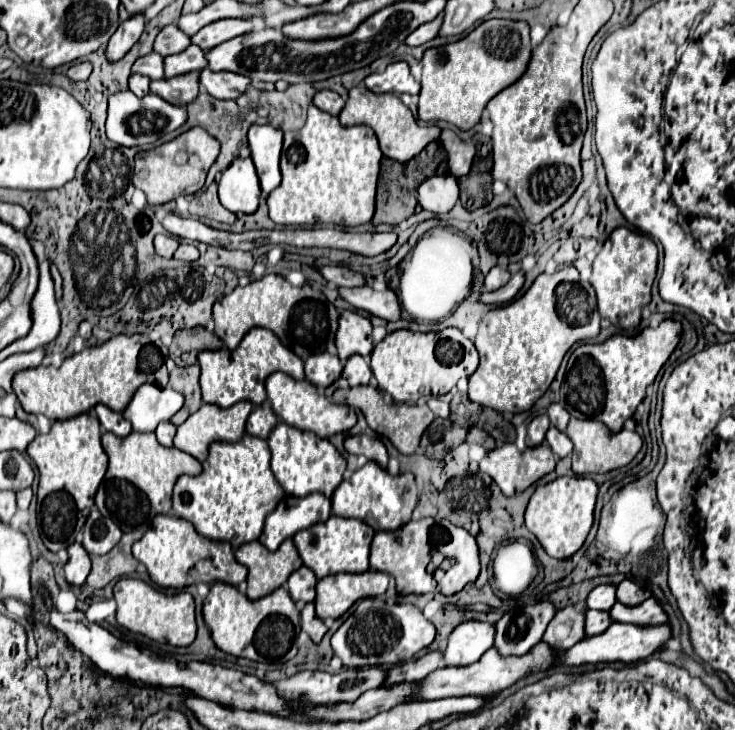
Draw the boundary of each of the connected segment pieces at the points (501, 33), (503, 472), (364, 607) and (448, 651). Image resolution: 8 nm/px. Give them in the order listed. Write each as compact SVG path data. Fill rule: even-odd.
M485 20L479 24L473 32L469 32L465 38L439 46L429 48L423 54L423 76L421 76L421 92L419 92L419 120L445 120L459 130L473 128L485 104L497 96L505 86L511 86L515 80L521 78L521 74L527 70L527 64L531 60L531 42L529 42L529 24L527 22L515 22L515 20Z
M543 442L541 446L527 448L523 452L519 452L515 444L489 450L479 468L495 480L505 496L515 496L535 484L541 476L553 472L555 464L557 460L551 448Z
M365 598L357 604L357 608L347 616L347 620L339 626L339 630L331 638L331 646L335 650L335 656L341 658L341 662L349 668L361 668L365 664L369 666L387 666L387 664L399 664L409 658L413 658L419 650L427 648L435 638L435 626L423 618L421 610L413 604L385 604L383 598Z
M469 620L459 624L447 638L443 650L443 666L469 666L477 662L483 652L493 646L495 626L487 622Z

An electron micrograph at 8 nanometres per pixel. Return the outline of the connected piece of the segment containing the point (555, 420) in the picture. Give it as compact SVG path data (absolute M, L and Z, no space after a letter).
M551 404L551 406L547 408L547 416L549 416L551 424L553 424L559 432L565 432L567 422L569 422L569 412L565 410L563 404Z

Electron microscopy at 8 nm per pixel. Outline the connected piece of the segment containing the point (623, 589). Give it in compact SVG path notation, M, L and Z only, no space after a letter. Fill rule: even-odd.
M623 580L623 582L617 584L615 596L617 596L617 602L621 602L621 604L625 604L625 606L637 606L637 604L641 604L643 600L649 598L649 592L643 590L643 588L639 588L639 586L637 586L635 582L631 582L631 580Z

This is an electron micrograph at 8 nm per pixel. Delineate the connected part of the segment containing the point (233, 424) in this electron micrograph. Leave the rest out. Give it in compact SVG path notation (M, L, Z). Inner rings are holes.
M239 402L231 408L219 408L215 404L203 404L197 412L193 412L179 428L175 434L175 448L191 454L199 462L207 458L207 448L211 442L239 442L245 436L245 422L247 416L251 414L251 402Z

